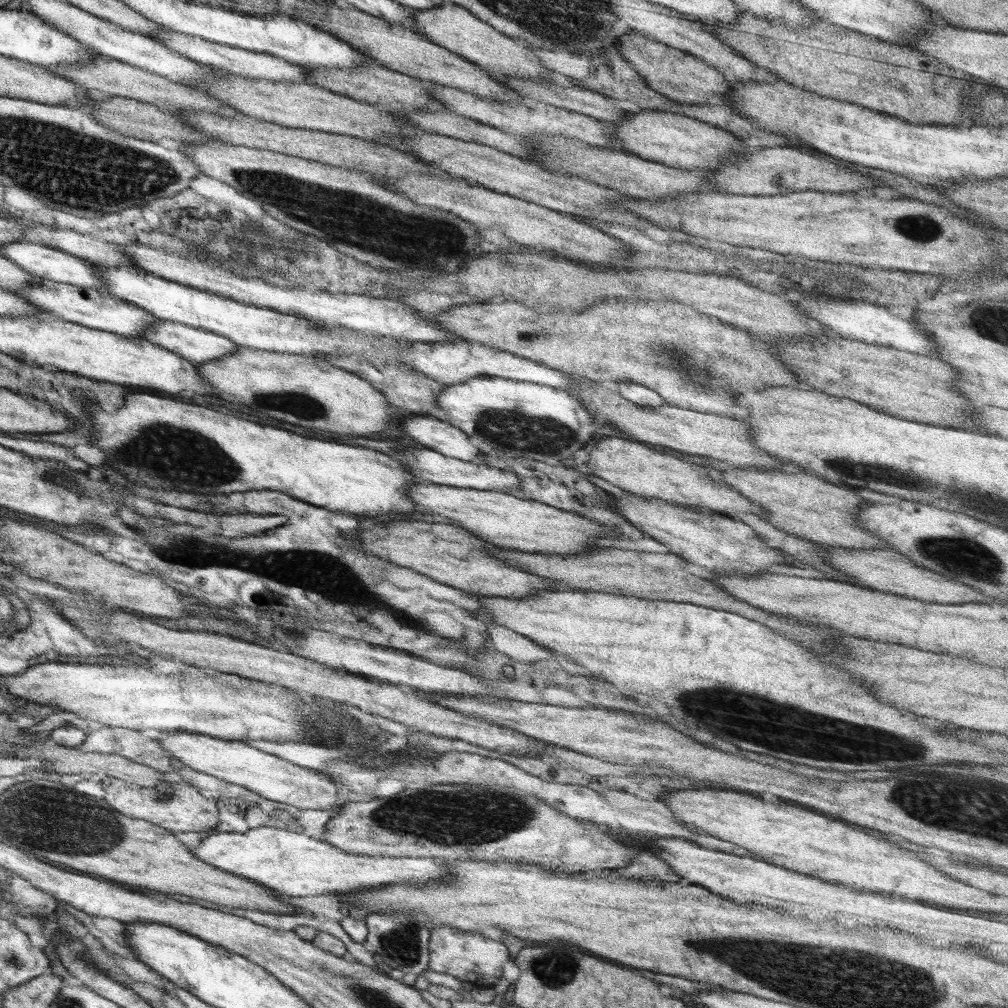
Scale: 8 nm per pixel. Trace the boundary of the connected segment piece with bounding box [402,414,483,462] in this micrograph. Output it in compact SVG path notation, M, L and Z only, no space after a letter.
M424 414L408 417L407 419L402 420L402 430L404 430L411 439L419 442L420 447L435 450L447 457L475 462L477 456L483 455L474 444L470 443L470 439L468 439L465 432L462 432L459 428L436 417L426 416Z

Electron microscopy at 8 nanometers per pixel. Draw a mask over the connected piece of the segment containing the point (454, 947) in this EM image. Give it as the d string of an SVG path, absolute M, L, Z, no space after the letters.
M441 925L431 930L429 938L430 970L451 974L478 988L487 988L498 984L506 960L508 960L508 948L500 942L494 942L494 940L482 936L482 932L466 934L466 932L458 932L458 930Z

